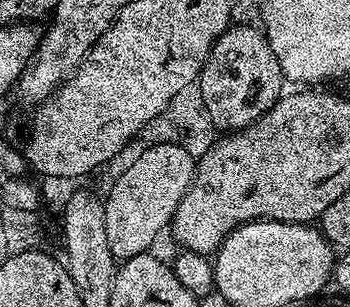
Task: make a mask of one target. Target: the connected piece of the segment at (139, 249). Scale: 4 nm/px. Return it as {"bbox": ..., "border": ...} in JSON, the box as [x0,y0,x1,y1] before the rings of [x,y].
{"bbox":[103,142,197,260],"border":[[[155,142],[144,148],[146,150],[110,184],[109,195],[106,193],[103,198],[107,212],[107,244],[111,248],[114,259],[117,260],[139,256],[154,249],[153,241],[164,230],[166,233],[179,208],[179,200],[183,200],[183,196],[193,185],[193,173],[197,171],[195,156],[179,144]]]}

